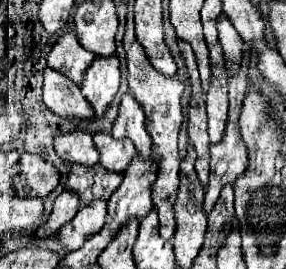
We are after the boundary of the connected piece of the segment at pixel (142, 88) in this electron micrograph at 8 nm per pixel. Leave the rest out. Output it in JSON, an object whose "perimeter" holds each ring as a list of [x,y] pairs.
{"perimeter":[[[126,29],[124,33],[124,51],[126,51],[126,61],[128,61],[128,87],[146,111],[146,129],[150,131],[150,137],[154,141],[154,157],[160,157],[156,181],[152,185],[152,203],[158,213],[160,221],[160,237],[162,239],[172,239],[174,235],[174,201],[176,201],[176,191],[178,191],[178,169],[180,169],[180,155],[178,155],[178,131],[182,123],[182,111],[180,111],[180,97],[184,93],[184,81],[180,77],[166,77],[160,71],[156,71],[146,57],[144,47],[138,43],[134,29]]]}

